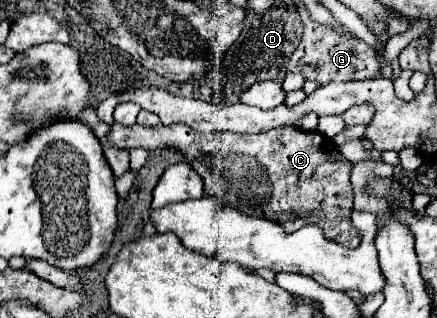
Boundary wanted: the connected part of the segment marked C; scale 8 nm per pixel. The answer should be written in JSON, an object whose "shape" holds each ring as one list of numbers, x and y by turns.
{"shape":[[118,122,112,124,110,130,110,142,116,148,132,150,132,148,144,148,144,150,160,150,160,148,172,148,180,154,184,154,186,162,196,170,196,174,206,184,206,194,220,200,222,204,230,204,232,208,240,210,242,214,260,216,272,222,278,222,284,232,296,232,304,224,316,224,324,230,328,240,334,240,342,246,356,248,360,244,360,234,350,222,352,214,352,202,354,202,354,190,350,182,352,162,346,160,340,152,340,148,328,140,320,132,306,132,296,126,278,126,270,132,262,134,236,134,236,132,210,132,202,134,196,132,184,124,172,124,172,126,122,126]]}

